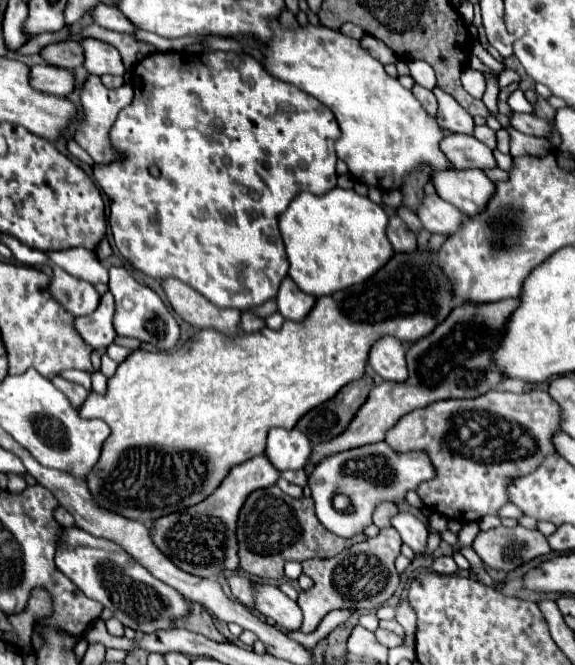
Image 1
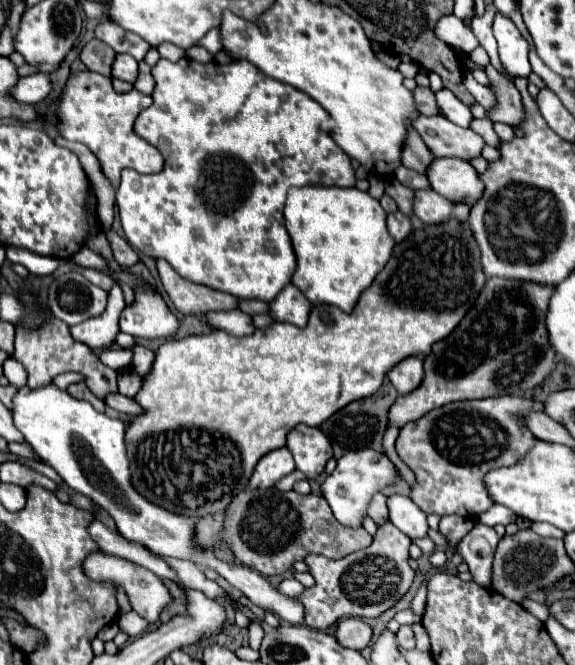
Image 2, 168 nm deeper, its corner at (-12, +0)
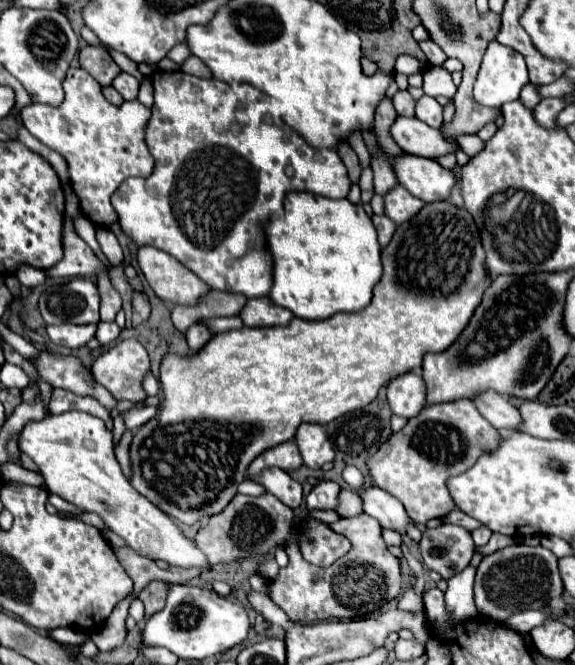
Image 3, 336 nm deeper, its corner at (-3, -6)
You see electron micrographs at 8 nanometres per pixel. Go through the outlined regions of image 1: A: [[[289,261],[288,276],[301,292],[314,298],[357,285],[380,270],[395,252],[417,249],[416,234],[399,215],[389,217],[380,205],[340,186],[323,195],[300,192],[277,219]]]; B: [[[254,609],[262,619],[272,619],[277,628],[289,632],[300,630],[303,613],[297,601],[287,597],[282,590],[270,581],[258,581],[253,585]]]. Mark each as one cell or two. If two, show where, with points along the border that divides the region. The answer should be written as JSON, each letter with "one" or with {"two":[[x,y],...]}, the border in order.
{"A":{"two":[[389,217],[385,226],[385,234],[395,251]]},"B":"one"}

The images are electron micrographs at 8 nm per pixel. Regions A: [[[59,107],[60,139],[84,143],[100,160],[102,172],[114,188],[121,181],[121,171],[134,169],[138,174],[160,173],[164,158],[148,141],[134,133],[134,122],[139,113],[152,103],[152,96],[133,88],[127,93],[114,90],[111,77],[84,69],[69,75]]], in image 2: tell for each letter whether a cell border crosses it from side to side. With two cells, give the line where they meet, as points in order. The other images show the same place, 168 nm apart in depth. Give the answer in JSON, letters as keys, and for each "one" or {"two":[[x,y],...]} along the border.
{"A":"one"}

